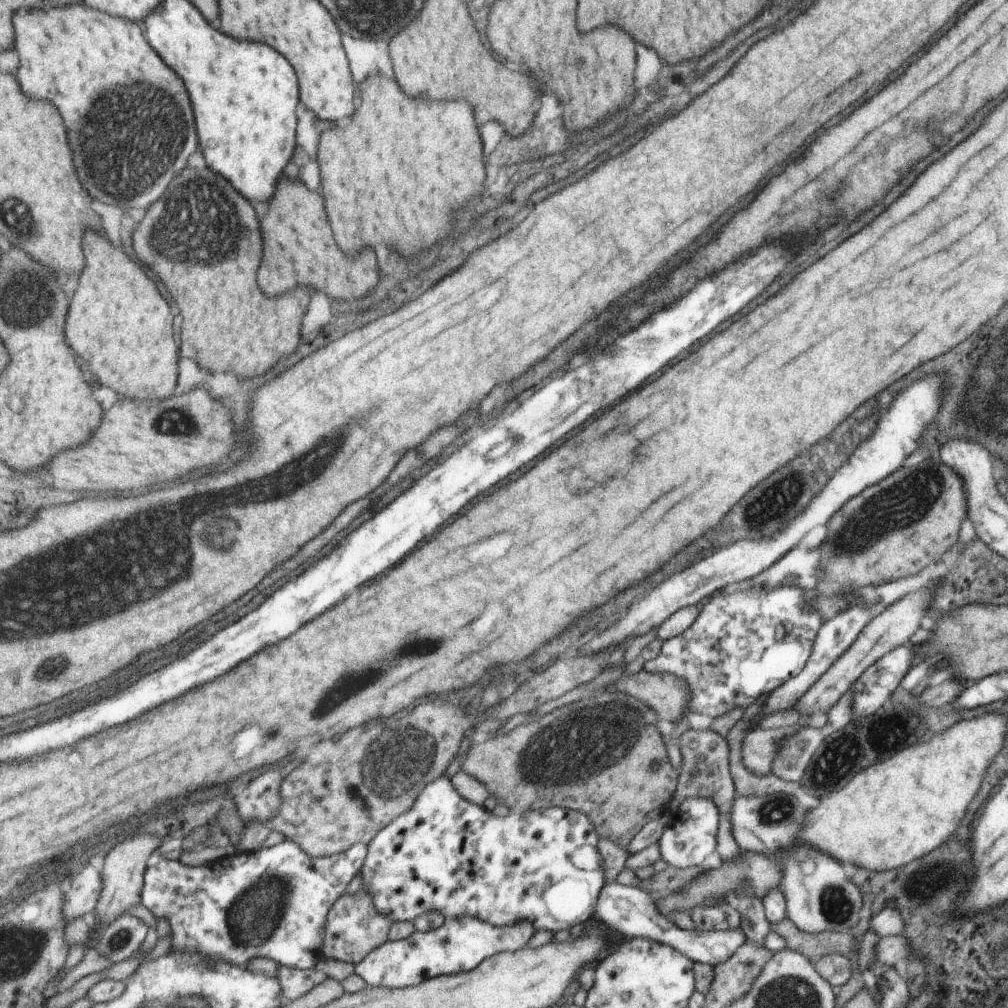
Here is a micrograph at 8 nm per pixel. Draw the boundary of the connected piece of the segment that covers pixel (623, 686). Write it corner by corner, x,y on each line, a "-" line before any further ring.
642,670
629,677
622,676
616,683
619,692
631,694
651,706
662,720
676,723
690,711
693,694
686,680
676,675

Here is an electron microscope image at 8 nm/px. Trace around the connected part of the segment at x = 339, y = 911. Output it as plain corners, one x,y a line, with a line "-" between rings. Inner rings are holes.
362,887
356,894
345,894
335,904
329,916
327,937
323,954
325,957
360,964
371,950
378,949
388,941
388,931
392,922
386,915
381,915
374,904
374,899

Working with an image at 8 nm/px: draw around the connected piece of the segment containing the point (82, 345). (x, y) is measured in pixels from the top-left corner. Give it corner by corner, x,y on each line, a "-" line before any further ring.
90,229
88,238
84,238
84,246
88,246
88,268
84,272
80,290
77,290
72,302
70,318
68,318
68,342
76,346
96,372
100,386
116,388
121,398
140,399
143,401
166,400
174,398
180,378
181,347
176,342
174,332
174,314
170,302
162,296
156,280
136,264
126,252
116,248
108,237
99,235

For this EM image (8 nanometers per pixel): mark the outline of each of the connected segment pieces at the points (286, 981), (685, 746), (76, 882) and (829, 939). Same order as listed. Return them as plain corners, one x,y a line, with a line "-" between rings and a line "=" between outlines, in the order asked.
282,965
279,980
282,983
286,1000
288,1002
298,1000
306,996
313,988
329,979
328,974
318,969
295,969
=
690,729
677,741
683,756
683,763
680,768
678,800
696,796
701,783
708,786
709,799
714,801
719,810
719,825
717,828
717,845
715,850
718,851
724,863
734,863
741,858
741,848
734,838
731,823
731,810
737,792
735,791
735,784
729,769
730,751
727,739
710,729
=
90,863
72,881
67,898
67,922
74,922
78,918
90,919
103,893
102,874
90,872
=
788,917
779,923
770,923
770,926
772,931
778,933
785,940
786,947
808,957
812,966
815,966
816,962
818,962
822,956
833,955
835,953
838,955
849,956
849,954
854,954
854,950
856,950
857,942
854,940
851,933
840,934
828,930
816,934
804,932
803,930
800,930

